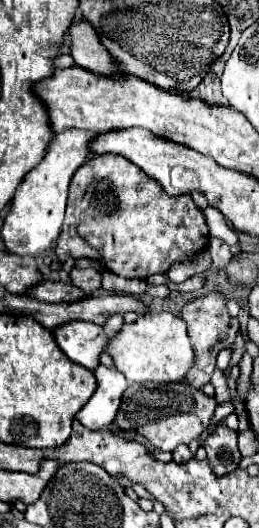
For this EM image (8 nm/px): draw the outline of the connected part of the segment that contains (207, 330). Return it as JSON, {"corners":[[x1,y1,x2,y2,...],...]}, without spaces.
{"corners":[[209,293,207,297,197,297,193,301,189,301,183,309,181,309,181,319,185,319,187,323,187,331,189,331,189,341,193,343,193,351,197,355,197,359,193,361,193,367,189,369,189,375,185,377,185,383,201,389,205,383,209,383,211,373,215,369,215,357,221,349,229,347,237,333,239,333,239,321,227,315,225,309,225,297,221,297,219,293]]}

